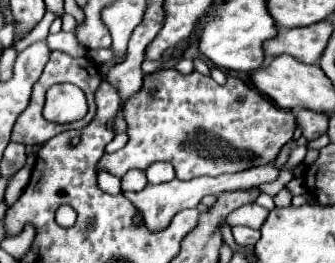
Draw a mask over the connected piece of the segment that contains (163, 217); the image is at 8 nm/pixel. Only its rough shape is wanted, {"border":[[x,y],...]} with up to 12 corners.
{"border":[[273,165],[235,175],[173,179],[125,193],[149,229],[197,207],[205,195],[257,187],[279,175]]}

